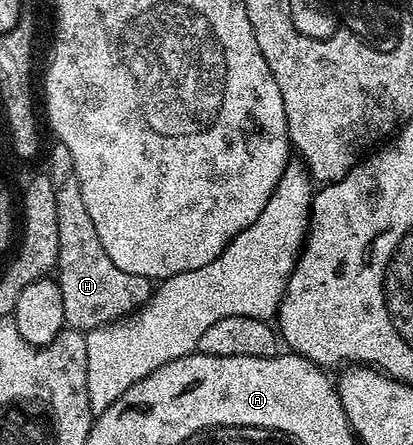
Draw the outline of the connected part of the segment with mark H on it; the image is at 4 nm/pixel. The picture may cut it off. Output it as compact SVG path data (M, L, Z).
M53 144L48 157L46 176L54 183L54 204L58 206L58 259L54 270L54 280L60 284L64 324L70 329L87 331L103 325L113 325L132 316L152 297L154 285L147 277L135 277L122 267L117 267L114 259L106 255L94 222L86 212L86 202L82 200L82 187L78 183L78 171L74 171L74 159L66 146Z

